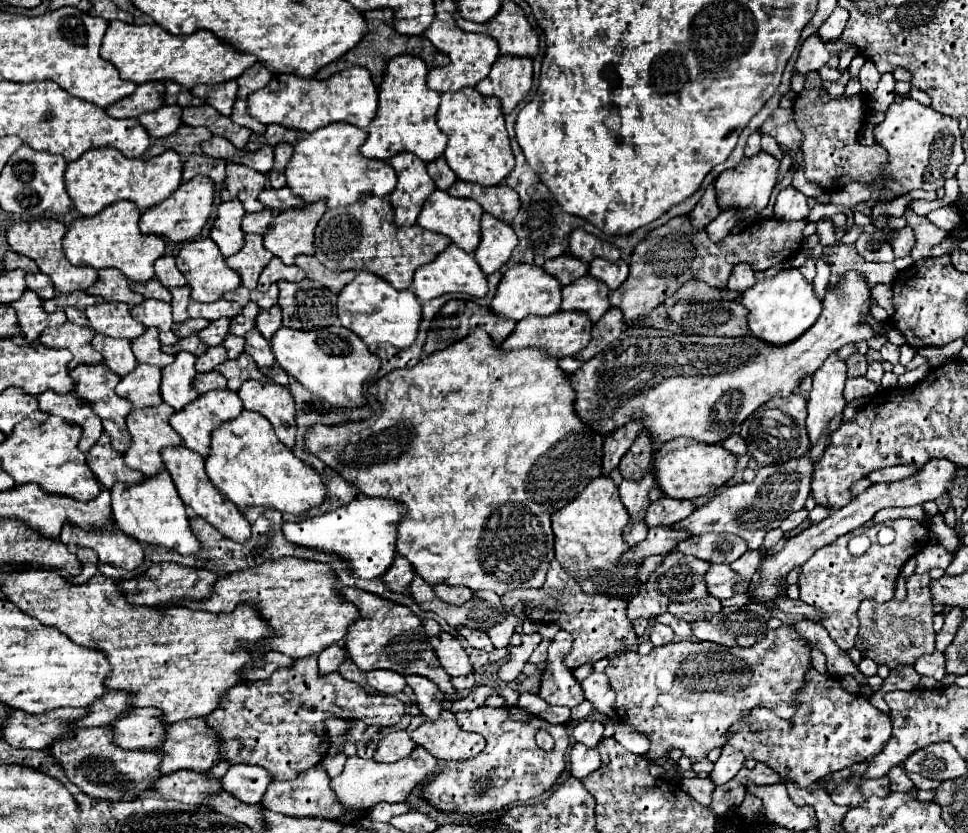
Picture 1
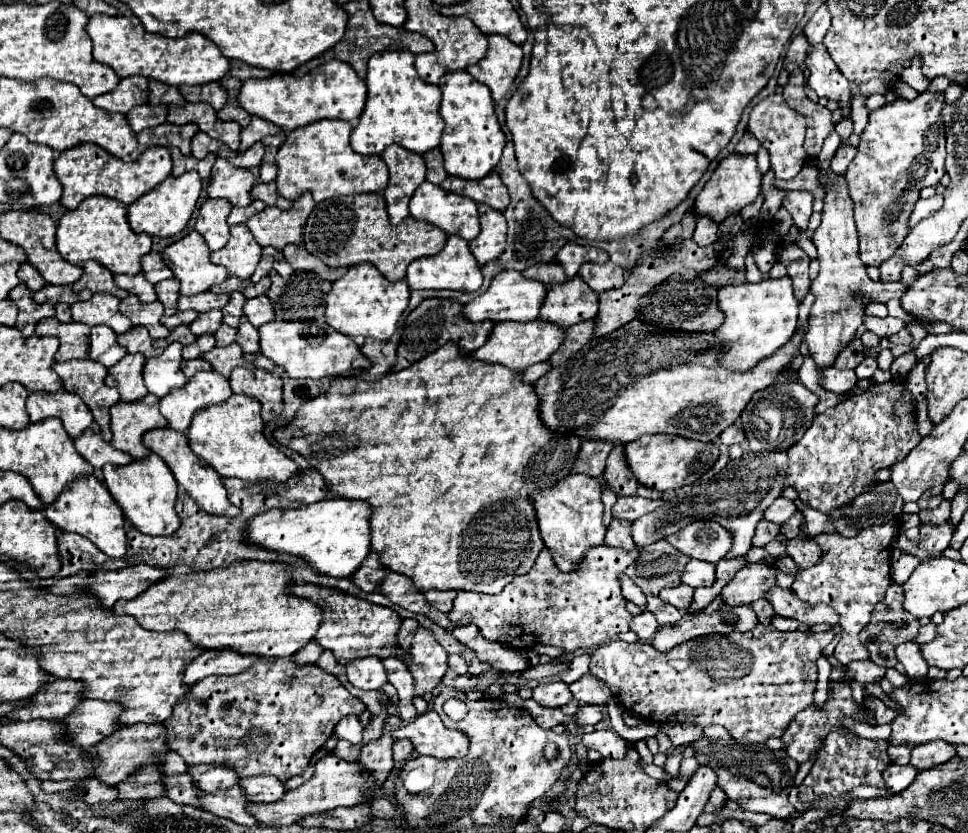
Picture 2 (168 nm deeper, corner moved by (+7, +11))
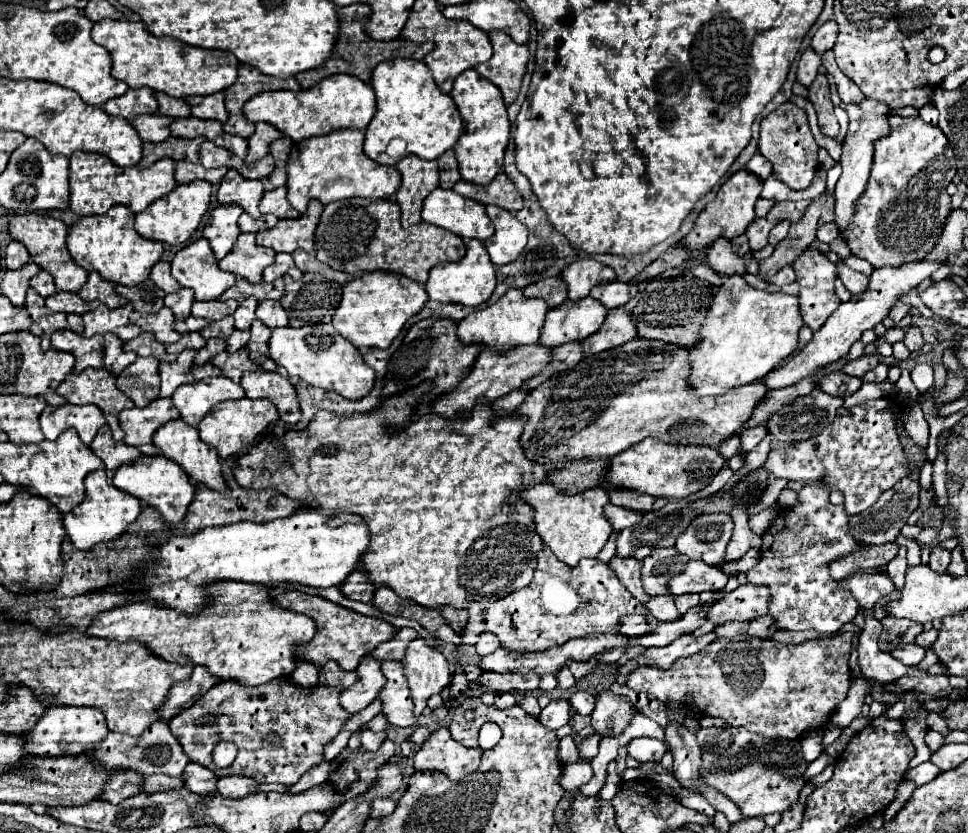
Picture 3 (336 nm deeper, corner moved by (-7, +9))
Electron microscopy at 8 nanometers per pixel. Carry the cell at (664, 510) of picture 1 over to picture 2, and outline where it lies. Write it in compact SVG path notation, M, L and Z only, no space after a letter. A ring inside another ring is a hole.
M627 496L627 498L619 498L613 506L613 516L621 518L621 520L637 520L643 514L653 512L657 506L661 506L665 500L649 500L649 498L641 498L641 496Z

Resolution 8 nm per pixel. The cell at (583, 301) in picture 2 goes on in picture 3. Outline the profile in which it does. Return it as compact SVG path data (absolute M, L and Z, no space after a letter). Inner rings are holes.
M587 296L587 300L579 300L579 304L567 304L565 300L563 308L553 308L547 312L537 344L557 348L567 342L583 340L601 328L605 316L607 310L603 304L595 304L591 296Z

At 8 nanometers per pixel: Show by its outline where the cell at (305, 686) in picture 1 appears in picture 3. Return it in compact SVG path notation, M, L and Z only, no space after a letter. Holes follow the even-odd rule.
M271 680L267 684L255 686L255 688L243 688L238 682L220 682L213 686L205 696L201 696L191 708L179 712L175 718L171 718L169 728L173 736L181 742L185 754L215 772L215 776L229 776L229 774L239 774L253 778L255 782L279 782L285 786L295 784L309 768L317 766L323 760L323 746L331 742L343 728L345 720L349 718L347 712L343 712L339 704L339 692L341 688L331 688L331 686L313 686L313 688L301 688L295 686L291 680ZM215 712L219 720L215 724L195 724L191 718L203 718L207 714ZM229 740L239 748L239 754L235 762L223 770L219 770L213 760L211 752L217 742Z

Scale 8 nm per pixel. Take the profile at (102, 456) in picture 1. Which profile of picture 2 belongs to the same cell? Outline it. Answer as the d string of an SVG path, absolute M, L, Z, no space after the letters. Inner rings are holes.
M89 428L85 430L85 434L81 434L79 438L75 438L75 450L95 468L95 476L97 480L103 480L101 468L103 464L129 464L133 458L117 448L113 448L111 444L107 444L99 430Z

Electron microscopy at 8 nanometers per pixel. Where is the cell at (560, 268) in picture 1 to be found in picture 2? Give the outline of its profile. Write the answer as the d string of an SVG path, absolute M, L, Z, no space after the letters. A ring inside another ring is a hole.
M555 260L547 262L547 264L529 266L523 274L527 278L533 278L533 280L539 280L539 282L545 282L545 284L555 284L555 282L565 282L567 280L567 274L561 270L561 266Z

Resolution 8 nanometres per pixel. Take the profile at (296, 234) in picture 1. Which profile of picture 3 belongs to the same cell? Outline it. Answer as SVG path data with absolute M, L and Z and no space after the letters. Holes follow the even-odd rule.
M311 200L307 212L297 220L279 220L279 224L267 232L257 234L257 244L273 248L275 252L293 252L297 248L313 254L315 252L315 224L323 212L319 200Z

